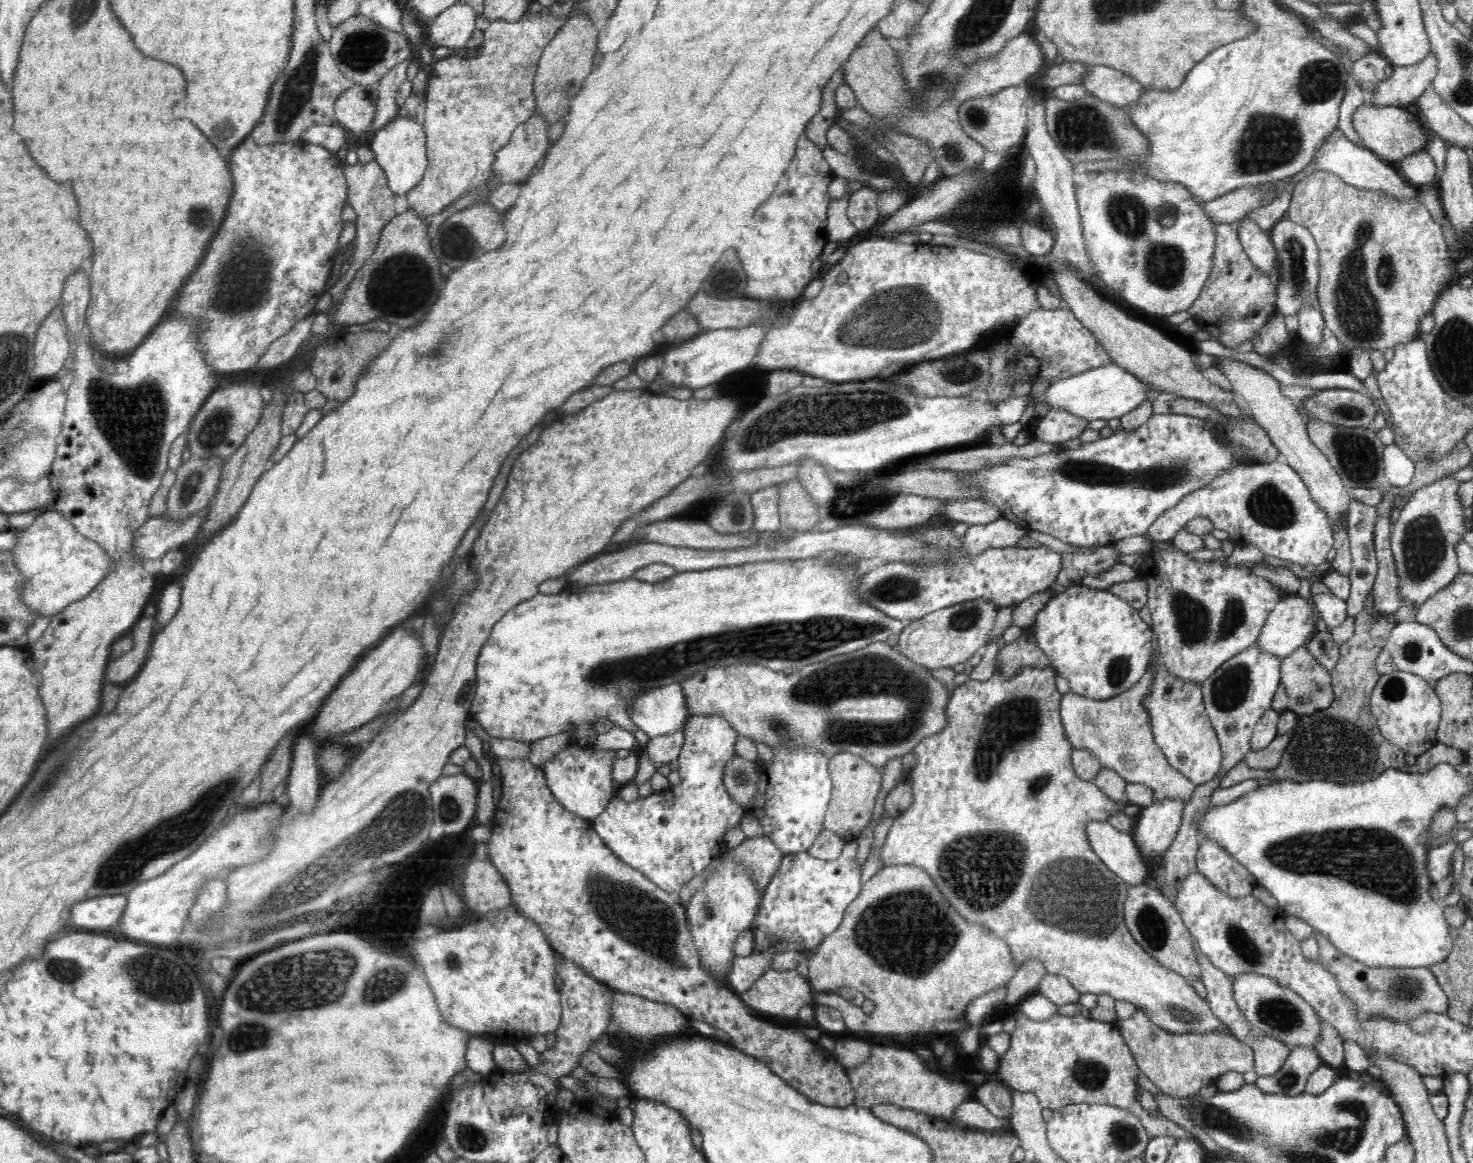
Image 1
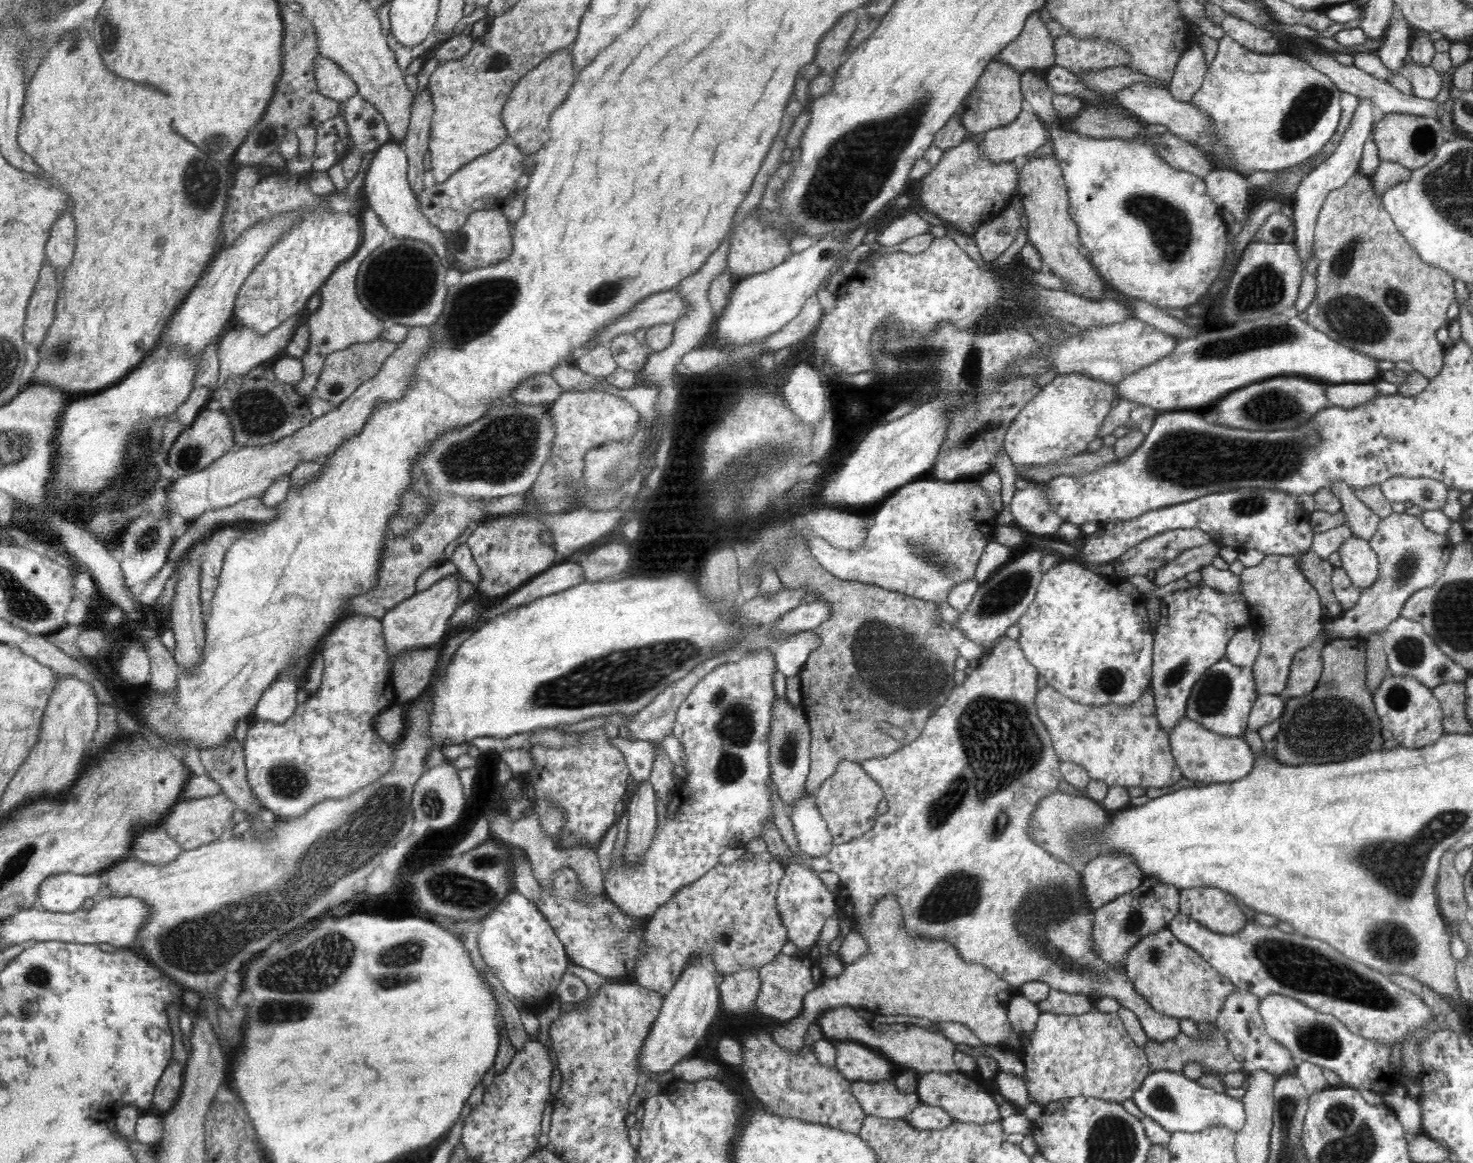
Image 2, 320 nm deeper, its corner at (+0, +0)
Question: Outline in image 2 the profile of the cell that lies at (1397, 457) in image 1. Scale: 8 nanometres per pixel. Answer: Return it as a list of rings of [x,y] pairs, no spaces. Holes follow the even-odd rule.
[[[1390,477],[1381,484],[1381,491],[1388,502],[1412,502],[1424,510],[1439,510],[1446,504],[1449,488],[1432,478]]]

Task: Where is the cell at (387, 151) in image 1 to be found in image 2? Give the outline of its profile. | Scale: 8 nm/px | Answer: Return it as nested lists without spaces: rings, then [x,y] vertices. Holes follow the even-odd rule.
[[[388,142],[377,149],[377,153],[366,172],[365,184],[363,185],[366,198],[368,198],[368,206],[380,217],[391,237],[413,238],[420,242],[426,242],[434,249],[438,258],[447,258],[444,233],[437,226],[434,226],[419,209],[417,197],[412,187],[409,186],[407,166],[408,157],[402,144]]]

